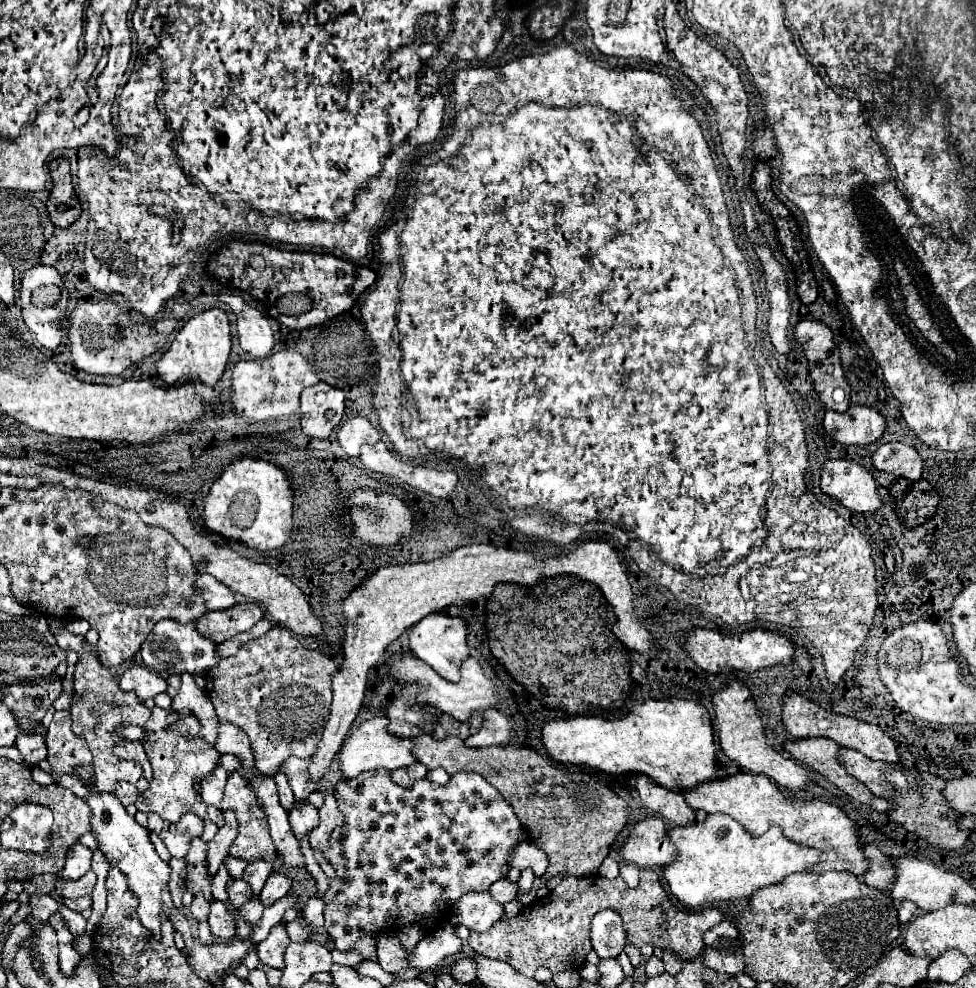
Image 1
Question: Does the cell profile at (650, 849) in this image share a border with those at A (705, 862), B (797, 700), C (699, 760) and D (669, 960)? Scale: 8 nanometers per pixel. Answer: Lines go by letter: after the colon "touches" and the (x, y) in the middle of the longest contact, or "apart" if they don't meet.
A: touches (674, 847)
B: apart
C: apart
D: apart

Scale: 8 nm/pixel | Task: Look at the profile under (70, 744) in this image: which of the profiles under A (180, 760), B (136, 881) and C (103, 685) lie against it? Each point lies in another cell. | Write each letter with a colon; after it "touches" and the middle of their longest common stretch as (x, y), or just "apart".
A: apart
B: touches (82, 768)
C: touches (80, 736)

